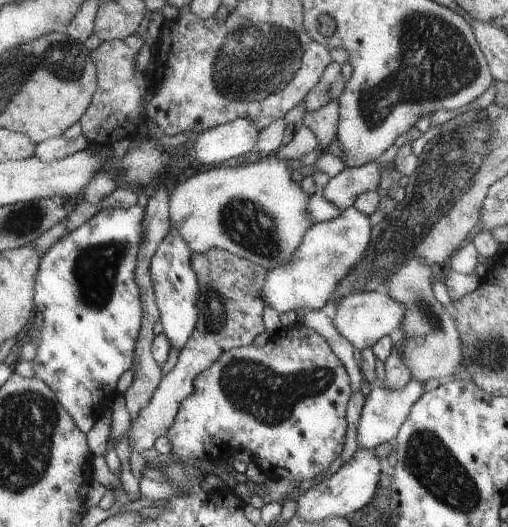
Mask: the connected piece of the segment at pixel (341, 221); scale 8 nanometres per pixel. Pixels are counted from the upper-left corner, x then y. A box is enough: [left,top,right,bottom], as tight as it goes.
[262,206,370,313]

